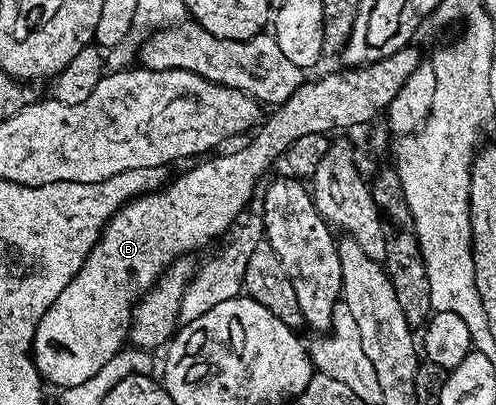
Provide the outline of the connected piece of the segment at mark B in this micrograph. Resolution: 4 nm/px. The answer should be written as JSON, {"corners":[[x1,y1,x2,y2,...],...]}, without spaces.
{"corners":[[410,45,399,49,391,57,383,57,374,63,368,63,365,67,354,67,352,69,340,69,341,71,333,71,330,75,325,75,322,79,313,79,302,82,299,89,295,89,295,93,291,93,291,97,287,97,287,101,276,104,272,108,273,111,267,118,252,132,251,142,246,147,241,147,238,151,229,151,226,155,214,154,212,157,202,158,200,161,194,162,190,171,185,171,177,180,170,182,168,185,150,191,148,195,138,195,132,199,130,203,126,203,124,207,120,207,113,216,109,218,105,228,101,231,101,236,97,244,91,249,91,253,83,261,83,265,79,269,79,273,67,285,67,289,63,289,63,293,59,293,59,297,55,297,55,301,47,309,47,313,43,313,43,317,39,321,39,325,35,329,35,337,33,338,33,363,37,367,37,372,41,374,42,380,46,384,54,383,57,387,68,389,75,385,83,385,83,381,87,381,87,377,95,377,95,373,99,373,99,369,103,369,103,365,107,365,107,361,111,361,126,346,129,339,129,328,133,322,133,308,140,300,141,296,146,294,157,284,161,277,161,272,169,266,175,259,188,256,189,251,197,251,200,247,208,245,212,239,217,239,221,234,224,236,238,222,233,216,233,163,257,163,257,147,270,147,277,157,284,156,285,151,291,145,291,141,295,141,298,137,303,137,303,133,333,133,336,127,361,127,364,123,372,124,376,115,384,116,389,110,391,101,395,101,395,95,399,93,399,89,403,89,403,85,407,81,407,77,411,77,411,73,415,73,415,69,423,62,423,55,416,51,416,46]]}

